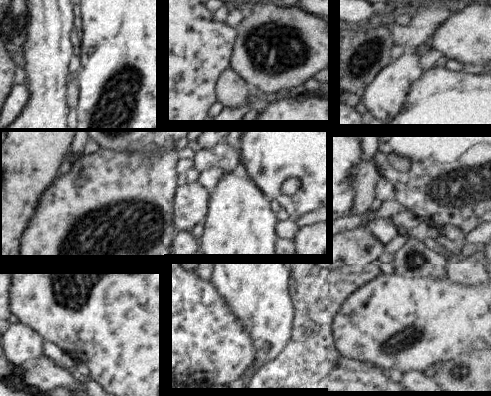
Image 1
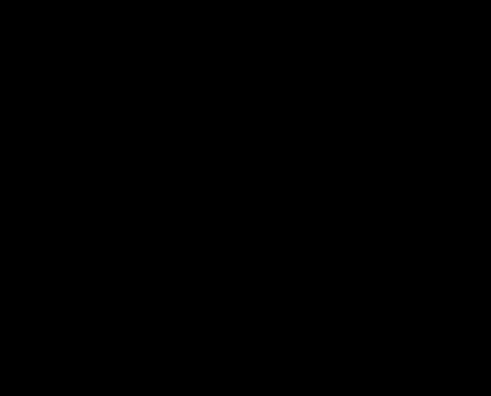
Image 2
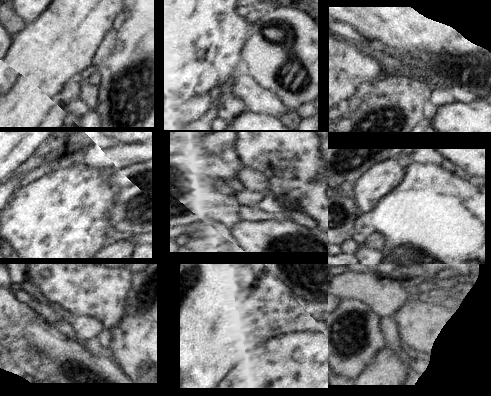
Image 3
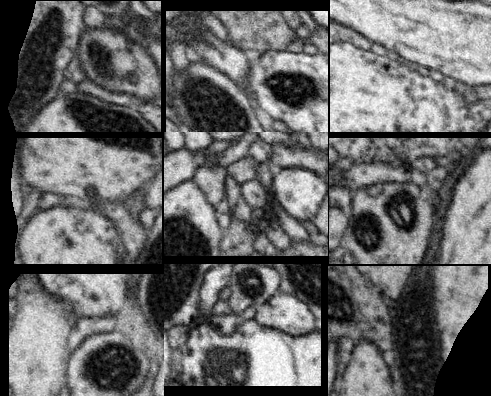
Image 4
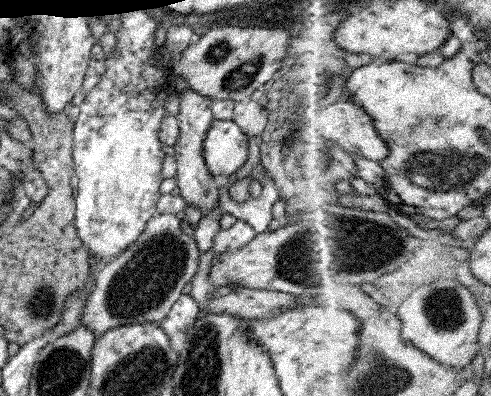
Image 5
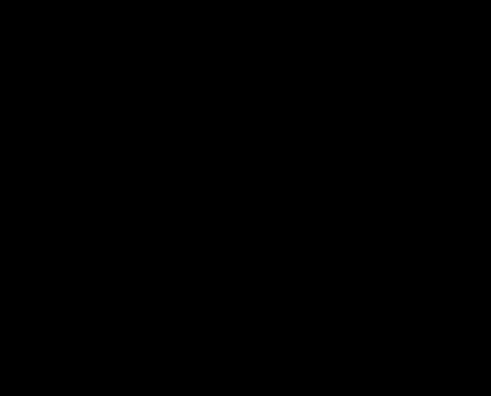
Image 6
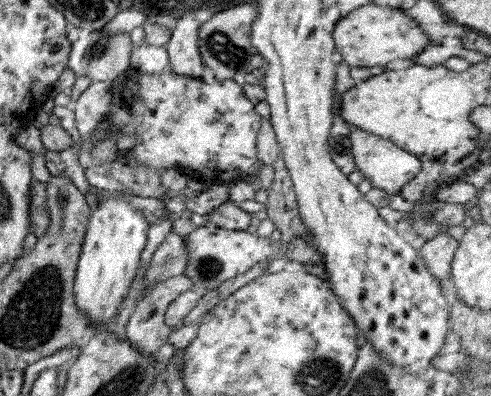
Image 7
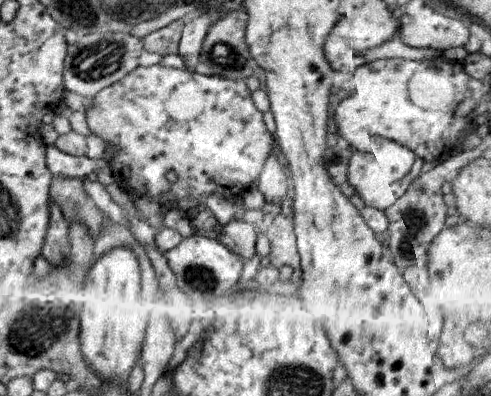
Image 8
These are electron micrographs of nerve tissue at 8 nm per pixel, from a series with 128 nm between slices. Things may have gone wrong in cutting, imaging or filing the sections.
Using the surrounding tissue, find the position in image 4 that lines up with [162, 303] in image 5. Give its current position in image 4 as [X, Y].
[171, 107]

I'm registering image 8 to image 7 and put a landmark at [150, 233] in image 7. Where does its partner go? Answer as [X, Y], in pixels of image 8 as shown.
[145, 240]

